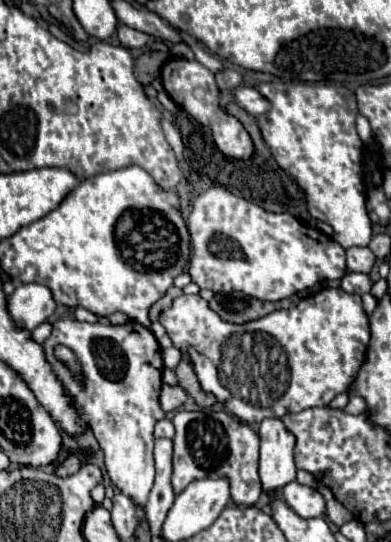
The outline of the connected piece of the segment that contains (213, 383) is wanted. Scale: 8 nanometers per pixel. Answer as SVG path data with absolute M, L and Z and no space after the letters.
M325 288L315 296L303 298L289 310L275 310L245 324L225 322L199 294L179 296L171 308L163 310L159 322L167 330L173 346L193 364L201 390L211 392L229 414L247 424L259 424L265 418L283 418L285 414L313 406L327 406L353 382L369 344L369 316L361 296L349 294L343 288Z

